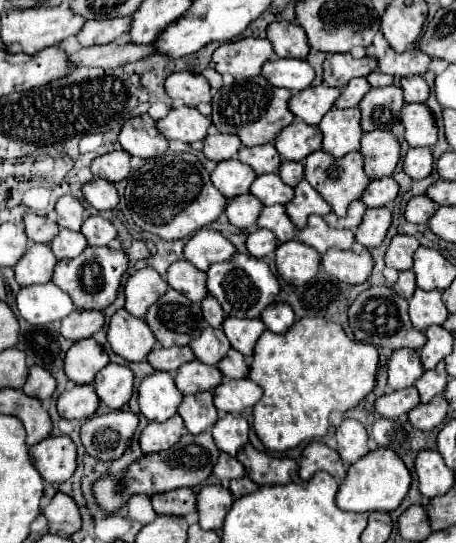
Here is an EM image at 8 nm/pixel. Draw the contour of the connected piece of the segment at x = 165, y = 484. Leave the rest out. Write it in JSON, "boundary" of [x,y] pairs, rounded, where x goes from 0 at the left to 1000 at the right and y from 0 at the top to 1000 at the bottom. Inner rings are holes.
{"boundary":[[[456,794],[439,797],[439,801],[404,797],[399,808],[382,823],[303,845],[272,871],[219,882],[206,893],[206,912],[211,912],[224,937],[250,941],[250,937],[268,934],[294,908],[338,912],[338,908],[377,904],[390,897],[434,897],[439,890],[447,890],[456,882],[478,842],[482,842],[482,827],[469,820],[469,808],[461,805]]]}

